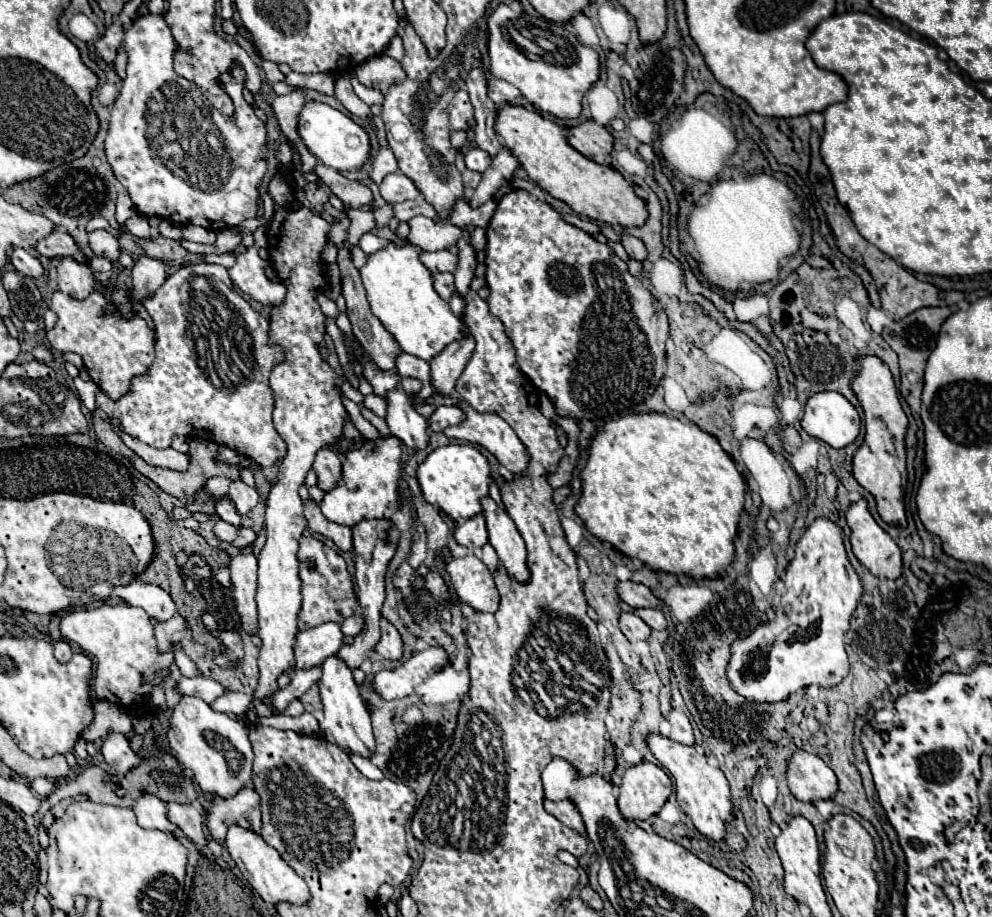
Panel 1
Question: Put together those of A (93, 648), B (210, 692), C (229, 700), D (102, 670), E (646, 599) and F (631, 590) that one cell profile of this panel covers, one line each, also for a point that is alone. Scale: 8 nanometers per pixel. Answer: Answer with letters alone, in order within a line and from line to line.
A D
B
C
E F

